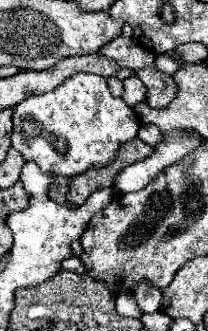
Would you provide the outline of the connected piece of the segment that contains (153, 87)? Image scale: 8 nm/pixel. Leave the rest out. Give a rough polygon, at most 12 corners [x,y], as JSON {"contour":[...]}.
{"contour":[[158,67],[136,77],[146,85],[146,103],[164,109],[176,97],[176,83]]}

